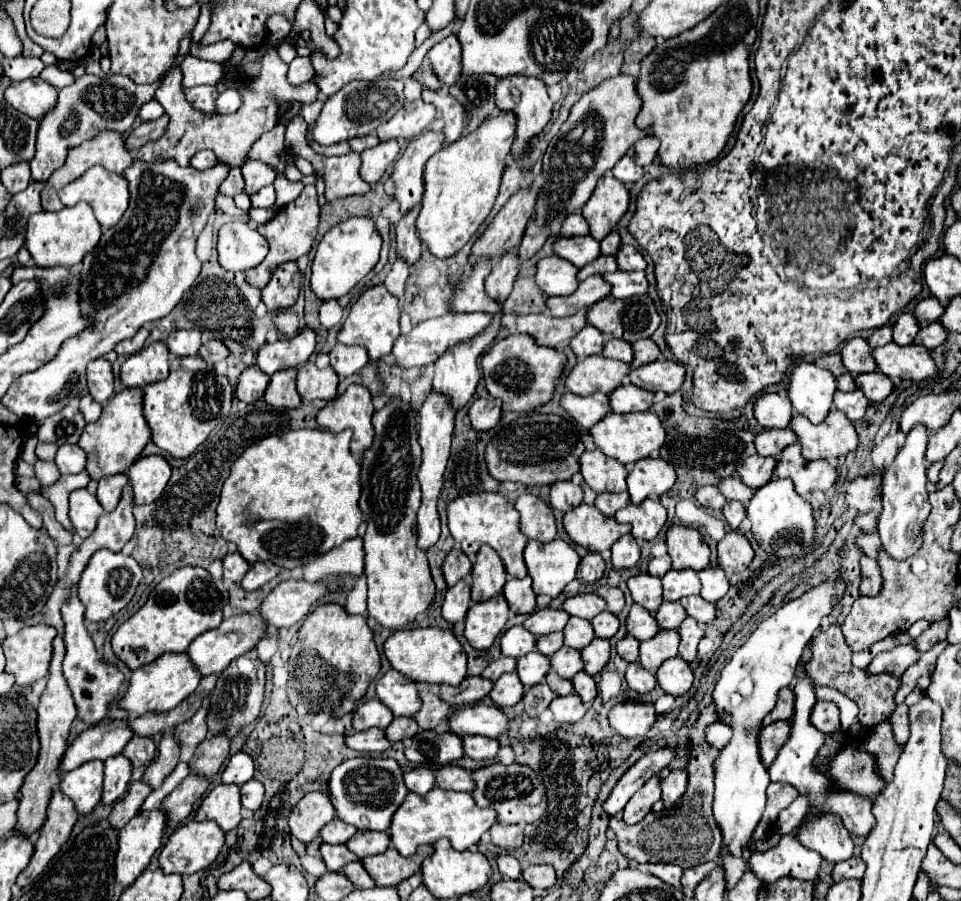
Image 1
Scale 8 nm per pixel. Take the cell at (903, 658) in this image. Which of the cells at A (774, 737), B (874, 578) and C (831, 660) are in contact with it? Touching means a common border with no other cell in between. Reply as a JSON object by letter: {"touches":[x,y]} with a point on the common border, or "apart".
{"A":"apart","B":"apart","C":{"touches":[883,672]}}

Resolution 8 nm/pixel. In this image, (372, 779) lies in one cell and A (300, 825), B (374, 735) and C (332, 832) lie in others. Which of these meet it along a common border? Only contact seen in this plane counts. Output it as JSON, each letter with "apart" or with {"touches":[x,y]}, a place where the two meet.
{"A":{"touches":[332,804]},"B":{"touches":[369,754]},"C":{"touches":[346,822]}}

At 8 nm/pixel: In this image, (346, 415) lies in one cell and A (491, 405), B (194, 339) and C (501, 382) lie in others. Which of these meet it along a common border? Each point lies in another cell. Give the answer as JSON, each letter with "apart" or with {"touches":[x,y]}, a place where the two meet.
{"A":"apart","B":"apart","C":"apart"}

